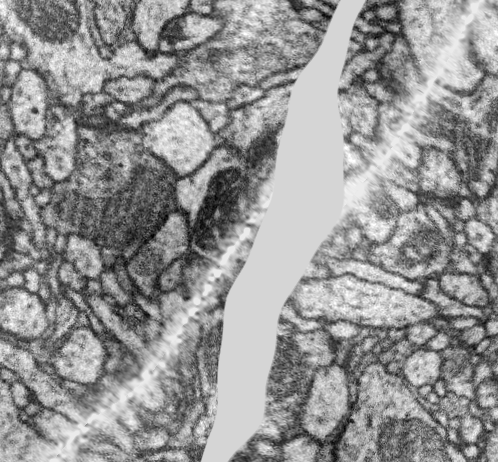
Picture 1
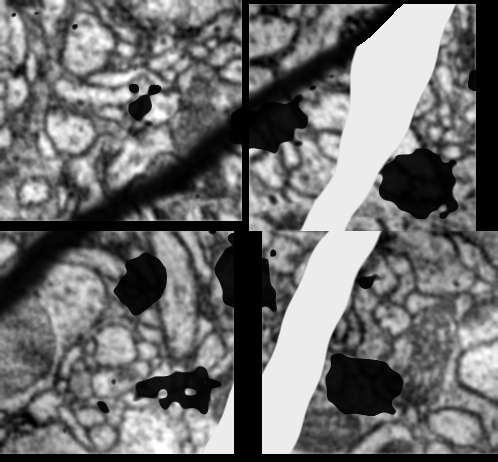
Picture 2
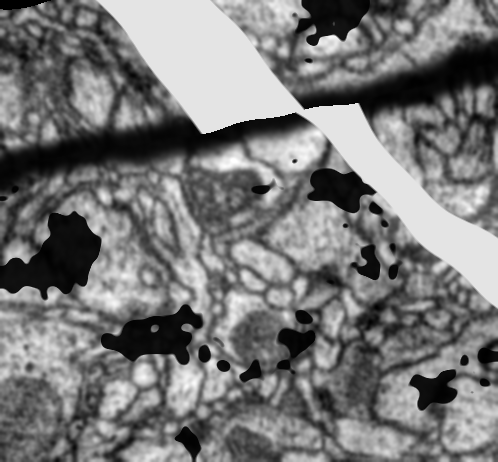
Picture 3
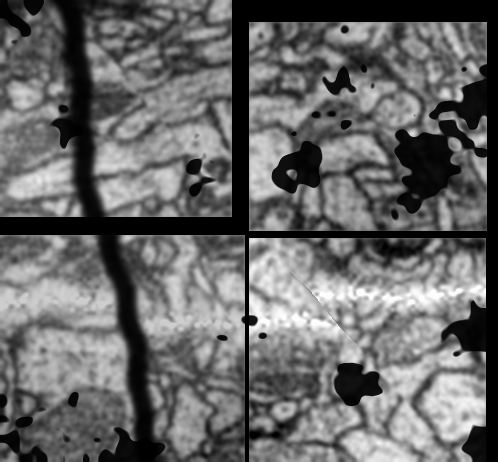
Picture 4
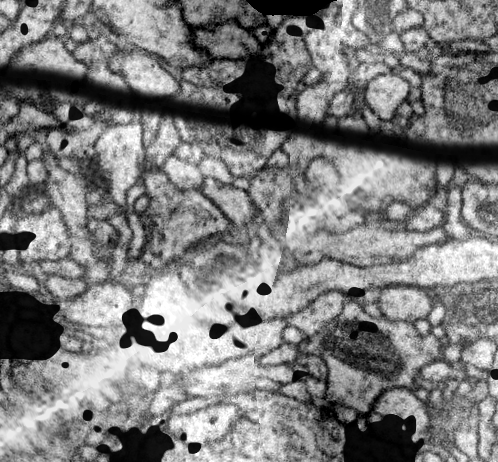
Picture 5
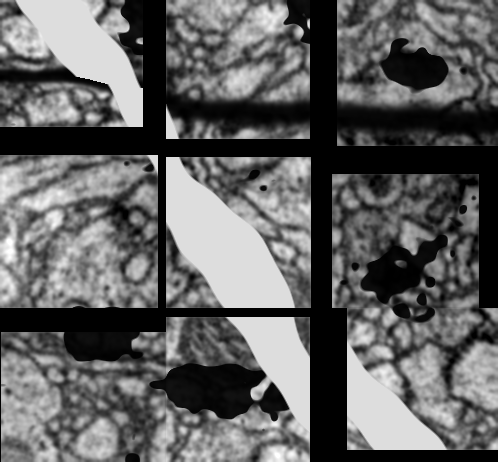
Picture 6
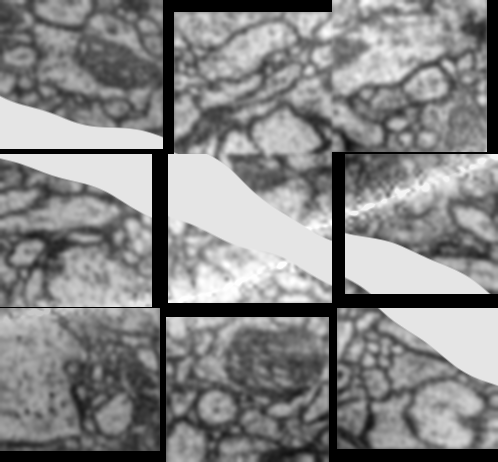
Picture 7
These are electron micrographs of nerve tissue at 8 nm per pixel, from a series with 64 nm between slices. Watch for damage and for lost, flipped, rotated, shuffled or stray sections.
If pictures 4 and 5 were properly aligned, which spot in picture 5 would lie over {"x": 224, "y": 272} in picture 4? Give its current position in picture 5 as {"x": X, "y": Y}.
{"x": 234, "y": 217}

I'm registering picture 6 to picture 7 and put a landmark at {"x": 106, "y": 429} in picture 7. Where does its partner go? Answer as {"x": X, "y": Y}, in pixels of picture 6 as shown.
{"x": 80, "y": 461}

